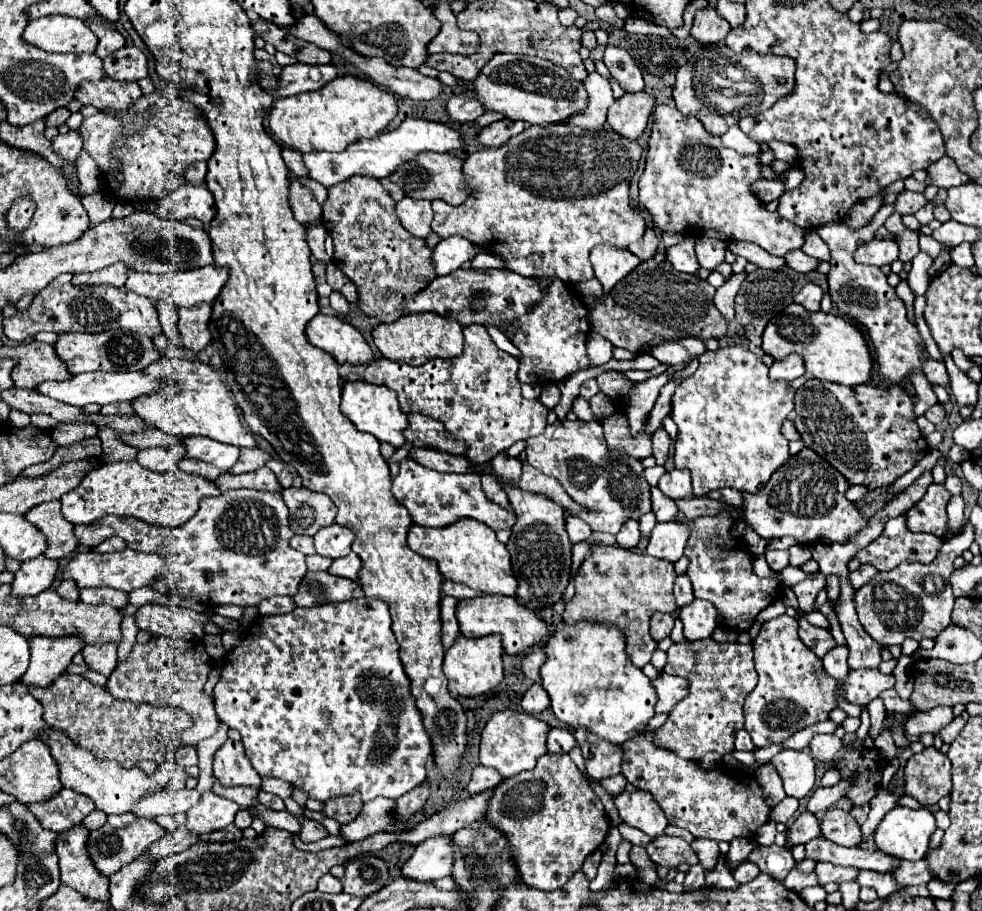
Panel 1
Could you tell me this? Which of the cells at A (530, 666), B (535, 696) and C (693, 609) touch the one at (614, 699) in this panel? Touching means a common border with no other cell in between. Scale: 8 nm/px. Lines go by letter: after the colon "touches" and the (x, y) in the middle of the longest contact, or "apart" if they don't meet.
A: touches (544, 662)
B: touches (546, 693)
C: apart

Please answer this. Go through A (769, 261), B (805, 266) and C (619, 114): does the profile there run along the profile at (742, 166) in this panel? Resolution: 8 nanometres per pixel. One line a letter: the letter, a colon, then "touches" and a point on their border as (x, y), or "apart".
A: touches (758, 245)
B: touches (791, 250)
C: touches (651, 112)

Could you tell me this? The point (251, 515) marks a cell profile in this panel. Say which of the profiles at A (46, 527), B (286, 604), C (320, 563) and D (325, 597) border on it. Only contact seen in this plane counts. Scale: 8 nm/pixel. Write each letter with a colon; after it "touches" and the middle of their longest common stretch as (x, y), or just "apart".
A: touches (75, 536)
B: touches (273, 597)
C: touches (305, 563)
D: touches (298, 583)

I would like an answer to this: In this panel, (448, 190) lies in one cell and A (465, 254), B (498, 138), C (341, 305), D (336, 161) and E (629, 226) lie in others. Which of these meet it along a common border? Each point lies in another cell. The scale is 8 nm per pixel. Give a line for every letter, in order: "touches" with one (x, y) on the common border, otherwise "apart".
A: apart
B: apart
C: apart
D: touches (419, 153)
E: touches (464, 183)

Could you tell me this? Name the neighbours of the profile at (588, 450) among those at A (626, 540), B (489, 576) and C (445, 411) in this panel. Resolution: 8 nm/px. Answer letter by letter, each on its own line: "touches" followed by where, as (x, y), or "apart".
A: touches (624, 521)
B: apart
C: touches (537, 434)

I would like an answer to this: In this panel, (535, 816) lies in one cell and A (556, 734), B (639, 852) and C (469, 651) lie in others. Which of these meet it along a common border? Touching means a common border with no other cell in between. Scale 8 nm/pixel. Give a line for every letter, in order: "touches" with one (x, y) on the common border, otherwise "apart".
A: touches (557, 752)
B: apart
C: apart

